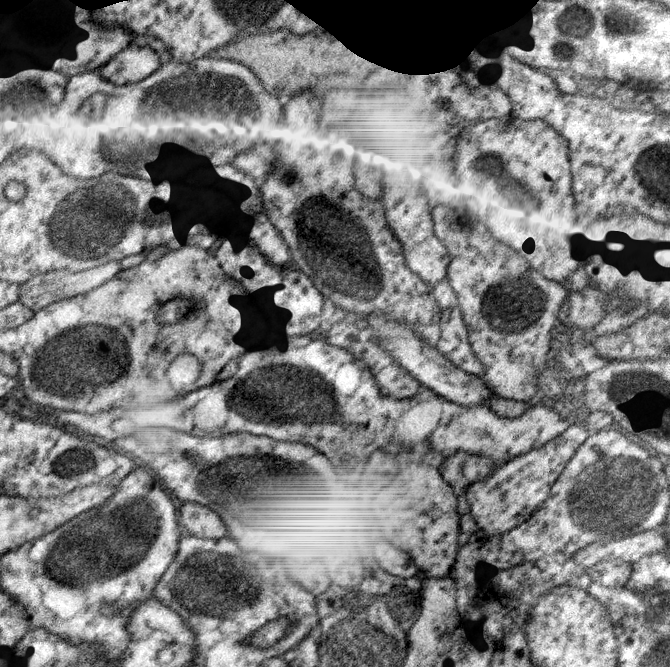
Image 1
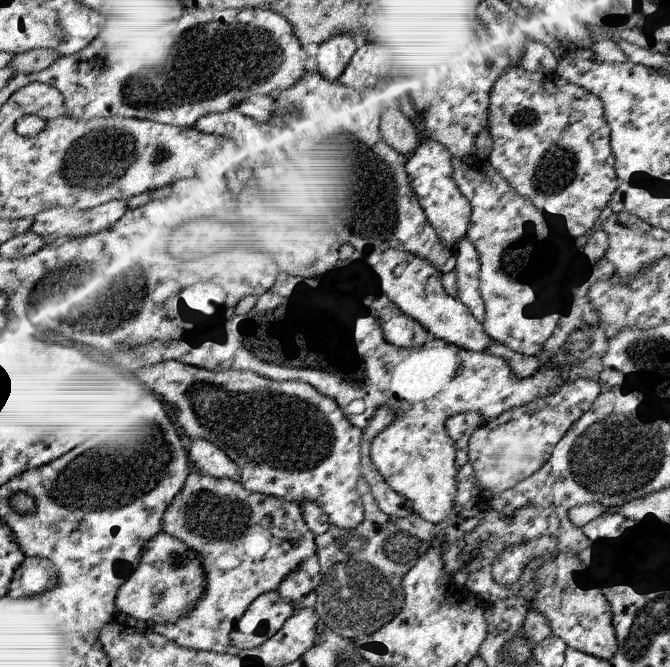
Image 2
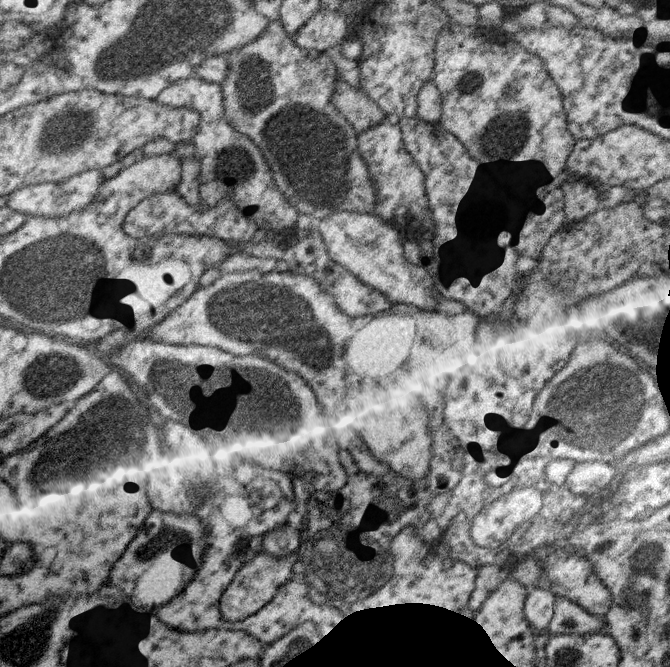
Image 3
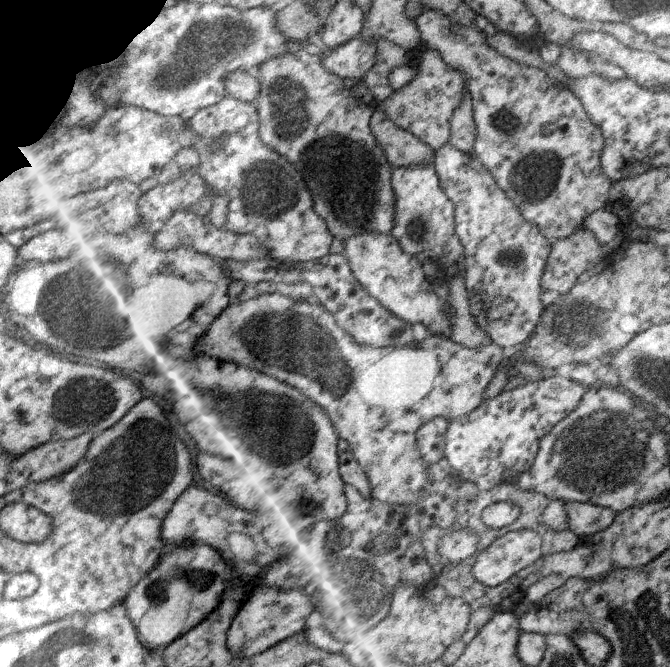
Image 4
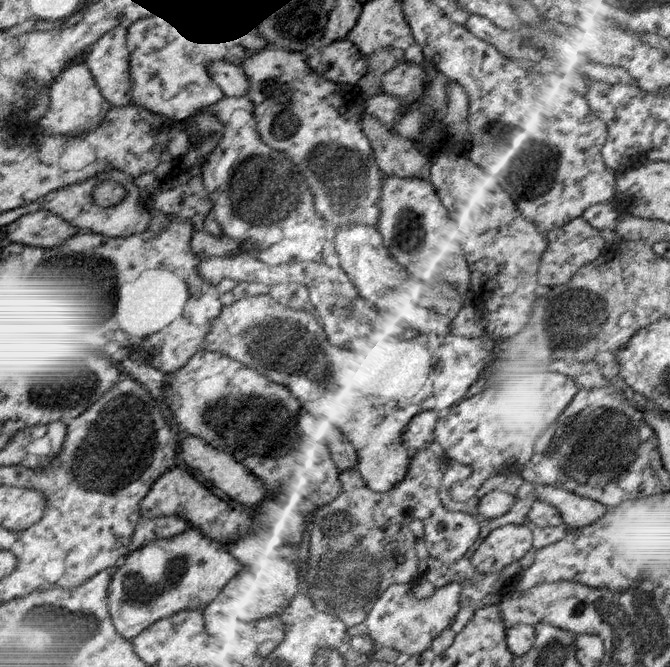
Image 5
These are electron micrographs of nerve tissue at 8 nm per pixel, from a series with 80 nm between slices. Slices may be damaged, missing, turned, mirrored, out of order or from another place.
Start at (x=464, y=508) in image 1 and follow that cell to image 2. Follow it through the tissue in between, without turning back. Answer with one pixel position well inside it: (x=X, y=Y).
(x=460, y=425)

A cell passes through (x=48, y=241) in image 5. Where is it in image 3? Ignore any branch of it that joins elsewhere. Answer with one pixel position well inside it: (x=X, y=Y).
(x=2, y=222)

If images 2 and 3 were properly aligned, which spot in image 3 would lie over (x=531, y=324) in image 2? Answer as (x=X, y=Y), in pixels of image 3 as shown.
(x=492, y=286)

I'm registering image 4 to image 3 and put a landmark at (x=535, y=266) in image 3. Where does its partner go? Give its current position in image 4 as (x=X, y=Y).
(x=562, y=305)

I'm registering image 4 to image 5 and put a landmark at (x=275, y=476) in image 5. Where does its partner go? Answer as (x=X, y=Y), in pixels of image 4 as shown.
(x=286, y=476)

